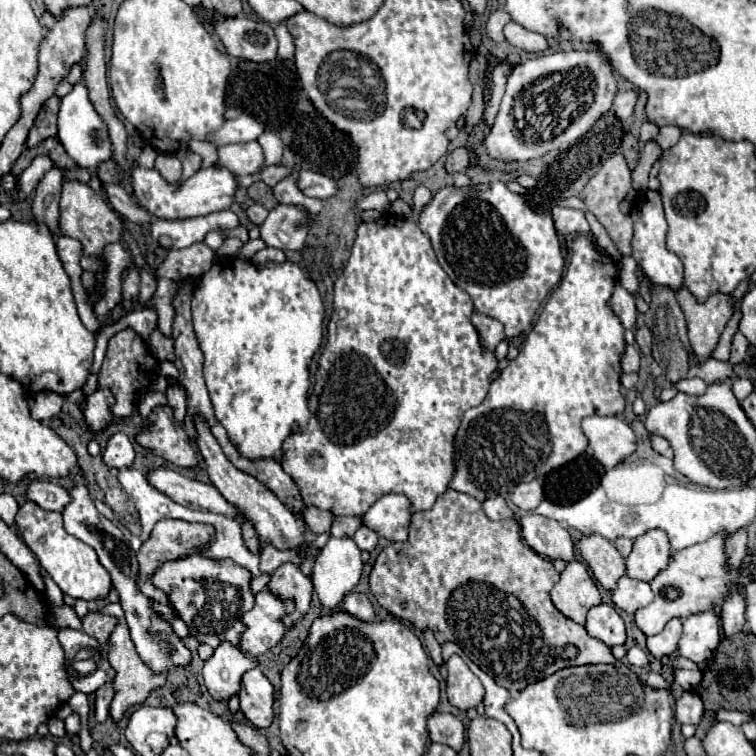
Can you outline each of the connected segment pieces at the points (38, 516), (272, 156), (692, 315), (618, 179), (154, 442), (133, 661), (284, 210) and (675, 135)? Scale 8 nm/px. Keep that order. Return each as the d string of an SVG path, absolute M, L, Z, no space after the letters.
M28 501L26 505L18 509L16 531L24 539L24 543L30 547L30 551L36 555L40 567L50 573L50 577L66 595L74 599L90 601L90 599L104 599L110 593L112 589L110 573L100 565L98 555L90 545L66 533L60 513L40 509L36 503Z
M266 131L266 133L258 139L258 143L260 143L262 149L264 149L266 165L278 165L278 163L282 161L282 149L284 149L284 145L282 145L280 137L276 137L274 133Z
M680 287L676 291L676 299L686 315L690 347L698 361L704 363L712 357L712 349L716 349L718 339L734 313L730 295L716 293L700 305L686 287Z
M620 153L610 155L610 157L602 163L600 171L598 171L598 173L586 183L586 187L584 187L584 201L586 201L588 211L594 213L596 219L604 225L604 229L608 231L610 239L614 241L616 249L618 249L622 255L632 255L632 245L630 245L630 241L632 241L632 235L634 235L634 231L632 231L632 219L618 209L620 201L626 197L628 191L630 191L630 169L628 169L628 165L626 165L624 155L620 155Z
M168 405L152 411L148 429L140 433L136 441L178 467L198 465L198 455L186 441L186 431L174 423L174 415Z
M118 623L114 633L110 635L110 643L108 643L108 659L110 659L110 665L116 669L116 677L114 677L114 701L112 701L112 707L110 707L110 715L114 719L114 723L120 723L122 715L126 713L128 707L132 705L140 705L148 699L148 695L162 687L166 683L166 673L160 673L160 675L154 675L146 665L144 661L138 657L136 649L134 649L134 643L130 639L130 633L128 633L128 627Z
M278 205L260 225L262 239L268 247L298 251L304 245L310 225L308 213L298 205Z
M662 127L662 129L658 131L658 135L654 137L654 141L660 145L662 151L666 151L666 149L670 149L672 145L676 145L676 141L680 139L680 135L682 135L682 131L680 131L678 127Z

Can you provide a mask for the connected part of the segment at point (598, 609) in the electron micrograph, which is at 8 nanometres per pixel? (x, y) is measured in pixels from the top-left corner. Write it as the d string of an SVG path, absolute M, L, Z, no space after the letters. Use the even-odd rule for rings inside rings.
M600 603L588 611L586 619L586 631L594 639L600 639L608 647L612 645L624 645L626 641L626 627L622 617L616 613L614 607Z

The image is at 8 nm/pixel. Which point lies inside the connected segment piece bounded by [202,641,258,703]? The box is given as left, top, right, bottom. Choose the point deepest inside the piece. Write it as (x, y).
(223, 672)

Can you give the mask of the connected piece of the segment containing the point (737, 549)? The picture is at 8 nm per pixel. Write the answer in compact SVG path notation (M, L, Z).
M736 531L728 537L726 541L726 553L728 553L728 561L732 567L738 567L738 563L746 557L748 547L746 547L746 531Z

